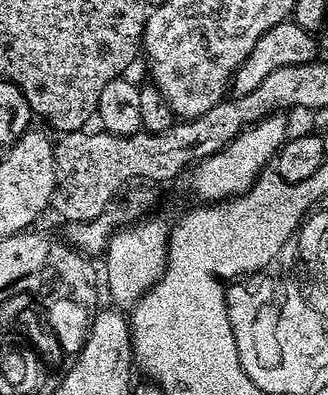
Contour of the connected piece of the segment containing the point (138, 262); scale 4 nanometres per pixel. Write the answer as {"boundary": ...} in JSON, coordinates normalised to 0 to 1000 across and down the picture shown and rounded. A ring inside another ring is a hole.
{"boundary":[[[439,552],[363,580],[326,618],[326,729],[378,785],[396,782],[497,699],[509,681],[515,567]]]}

